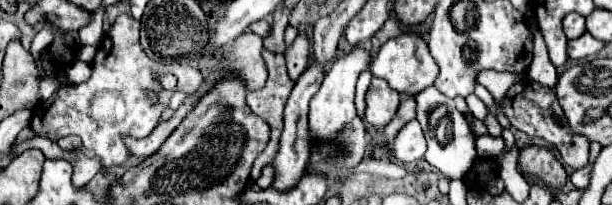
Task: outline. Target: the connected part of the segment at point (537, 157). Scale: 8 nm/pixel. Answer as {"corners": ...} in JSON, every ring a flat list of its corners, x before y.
{"corners":[[538,146,524,148,520,152,518,168,520,172,544,180,544,184,548,184,550,188,562,188,568,178,564,166,548,148,538,148]]}

